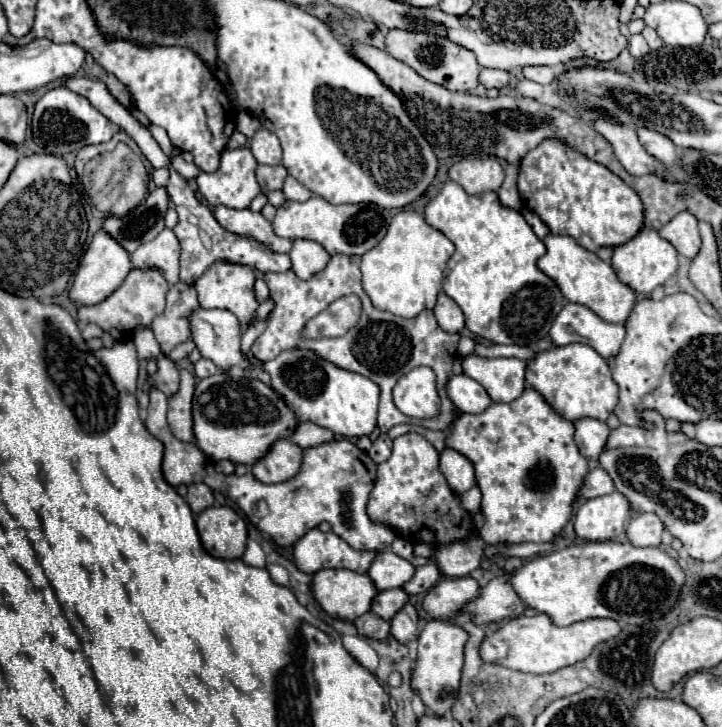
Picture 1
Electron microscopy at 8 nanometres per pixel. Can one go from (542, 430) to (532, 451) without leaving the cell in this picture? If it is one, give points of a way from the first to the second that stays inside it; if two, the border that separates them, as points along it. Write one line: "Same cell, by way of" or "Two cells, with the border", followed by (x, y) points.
Same cell, by way of (536, 442)

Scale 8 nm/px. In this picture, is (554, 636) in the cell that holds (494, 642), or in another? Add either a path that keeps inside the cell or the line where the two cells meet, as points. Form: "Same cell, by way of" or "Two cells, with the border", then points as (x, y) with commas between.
Same cell, by way of (500, 634), (537, 653)

